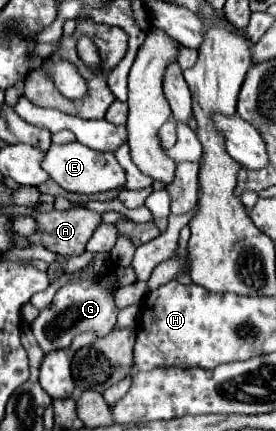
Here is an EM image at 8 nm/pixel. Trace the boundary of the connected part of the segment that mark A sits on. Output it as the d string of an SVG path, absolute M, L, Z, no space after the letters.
M74 203L66 211L53 209L42 215L40 227L44 233L32 237L34 243L58 253L60 257L72 257L84 253L84 247L96 227L102 223L100 213L88 209L82 203Z

